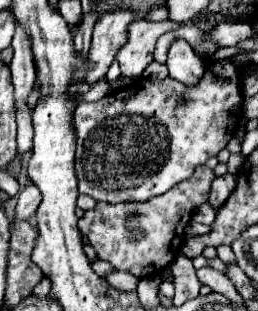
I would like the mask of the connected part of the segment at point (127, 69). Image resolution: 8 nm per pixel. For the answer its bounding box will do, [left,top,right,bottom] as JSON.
[116,18,194,78]

